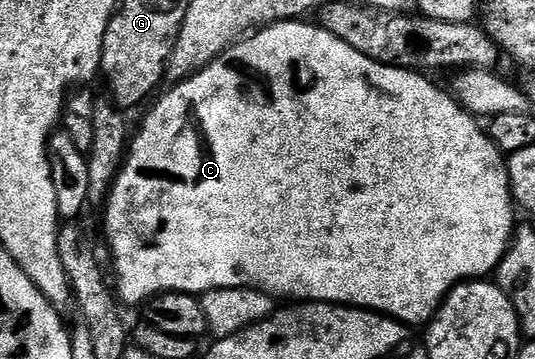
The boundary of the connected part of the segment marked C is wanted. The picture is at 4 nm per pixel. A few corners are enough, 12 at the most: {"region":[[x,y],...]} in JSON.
{"region":[[263,26],[152,103],[122,303],[432,322],[513,240],[424,73]]}

